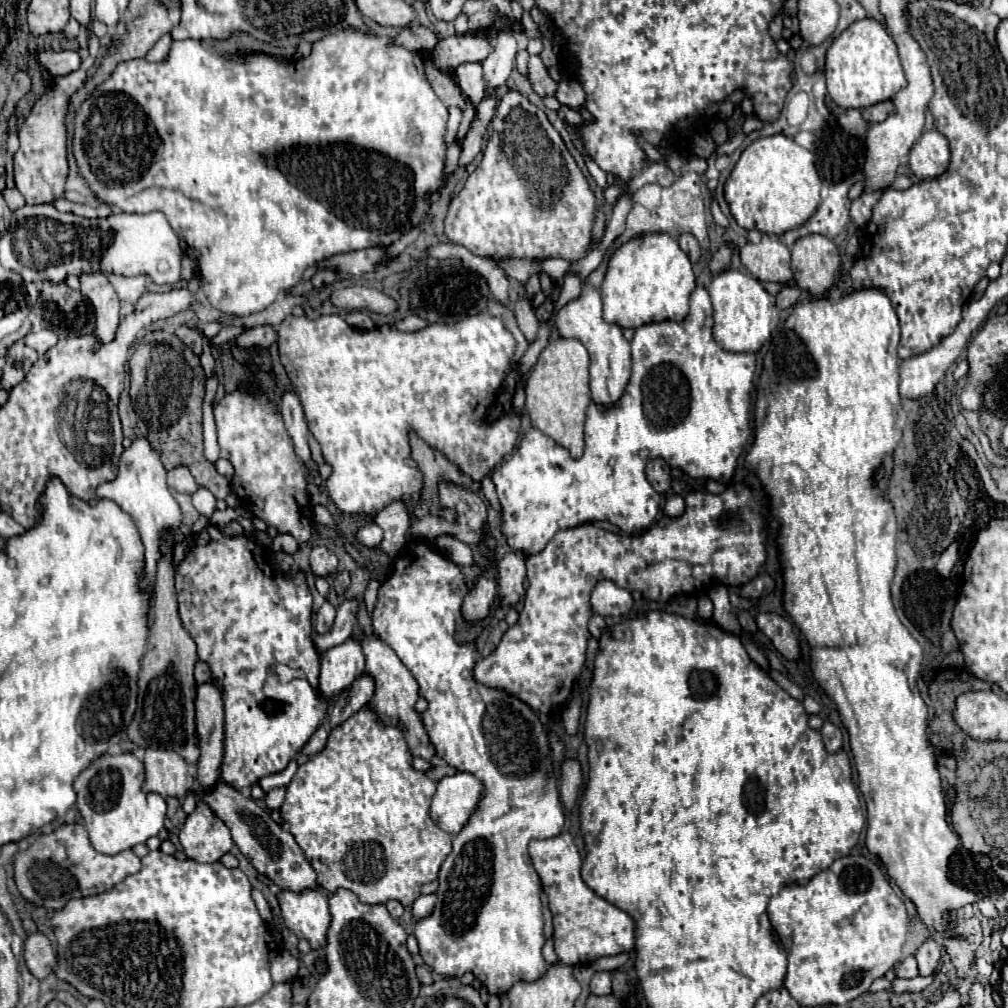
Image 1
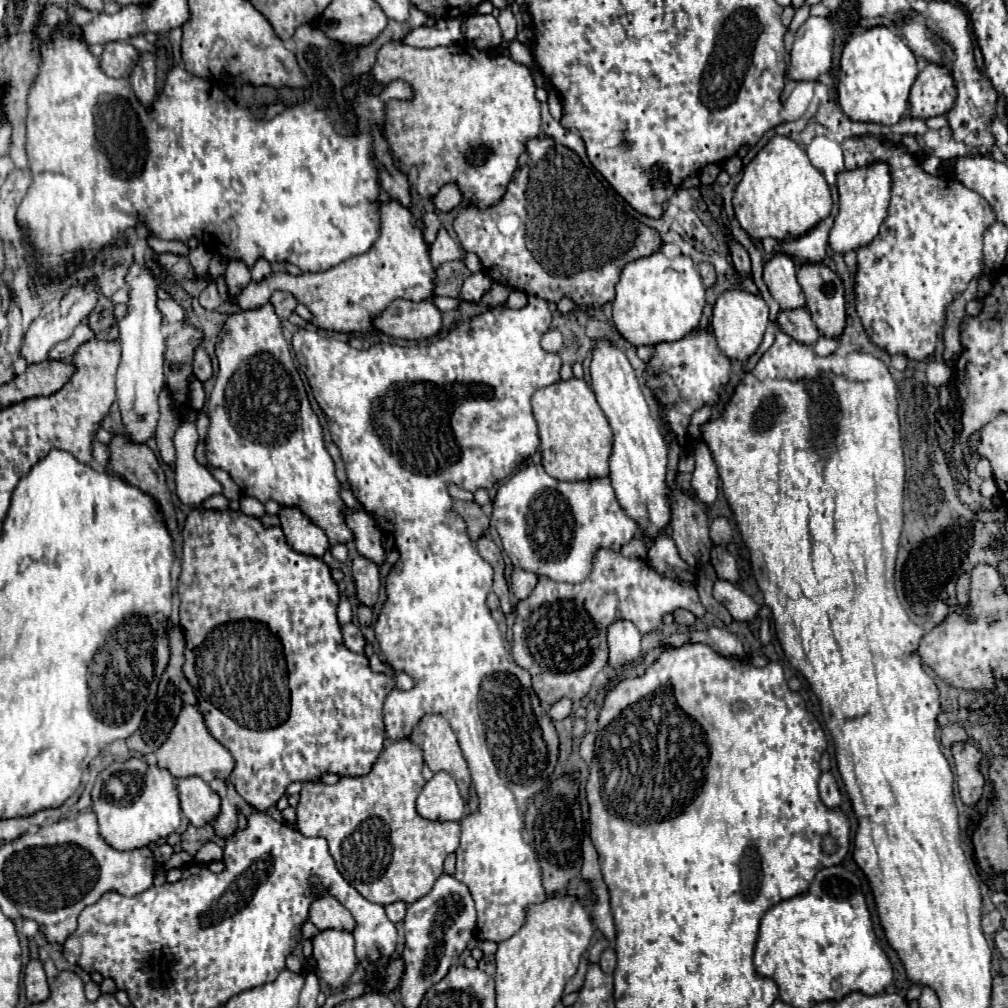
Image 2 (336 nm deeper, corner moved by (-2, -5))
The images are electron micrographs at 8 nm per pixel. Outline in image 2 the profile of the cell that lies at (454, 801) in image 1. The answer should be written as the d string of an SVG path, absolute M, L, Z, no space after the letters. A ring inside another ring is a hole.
M436 772L434 778L426 782L416 800L416 810L422 818L438 822L460 822L466 814L464 798L448 772Z

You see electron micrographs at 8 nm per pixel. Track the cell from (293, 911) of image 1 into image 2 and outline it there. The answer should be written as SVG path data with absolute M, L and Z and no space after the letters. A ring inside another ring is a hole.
M320 930L312 938L318 976L332 988L342 986L356 970L354 938L346 930Z

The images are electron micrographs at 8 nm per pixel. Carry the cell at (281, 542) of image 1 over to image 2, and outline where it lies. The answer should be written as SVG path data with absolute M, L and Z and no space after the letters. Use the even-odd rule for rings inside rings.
M282 508L278 518L282 522L286 542L292 550L322 558L330 544L326 534L318 526L314 526L298 508Z

